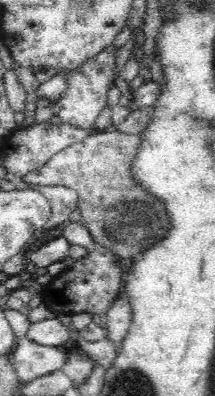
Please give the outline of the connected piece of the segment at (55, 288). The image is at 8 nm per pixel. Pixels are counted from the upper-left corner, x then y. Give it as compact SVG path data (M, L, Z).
M78 222L64 224L62 234L72 245L80 245L88 250L88 256L76 260L70 267L67 266L60 275L55 275L51 281L43 286L41 298L45 306L51 310L65 314L99 314L105 316L111 303L122 290L125 279L125 264L113 252L103 245L97 244L90 236L89 229Z

